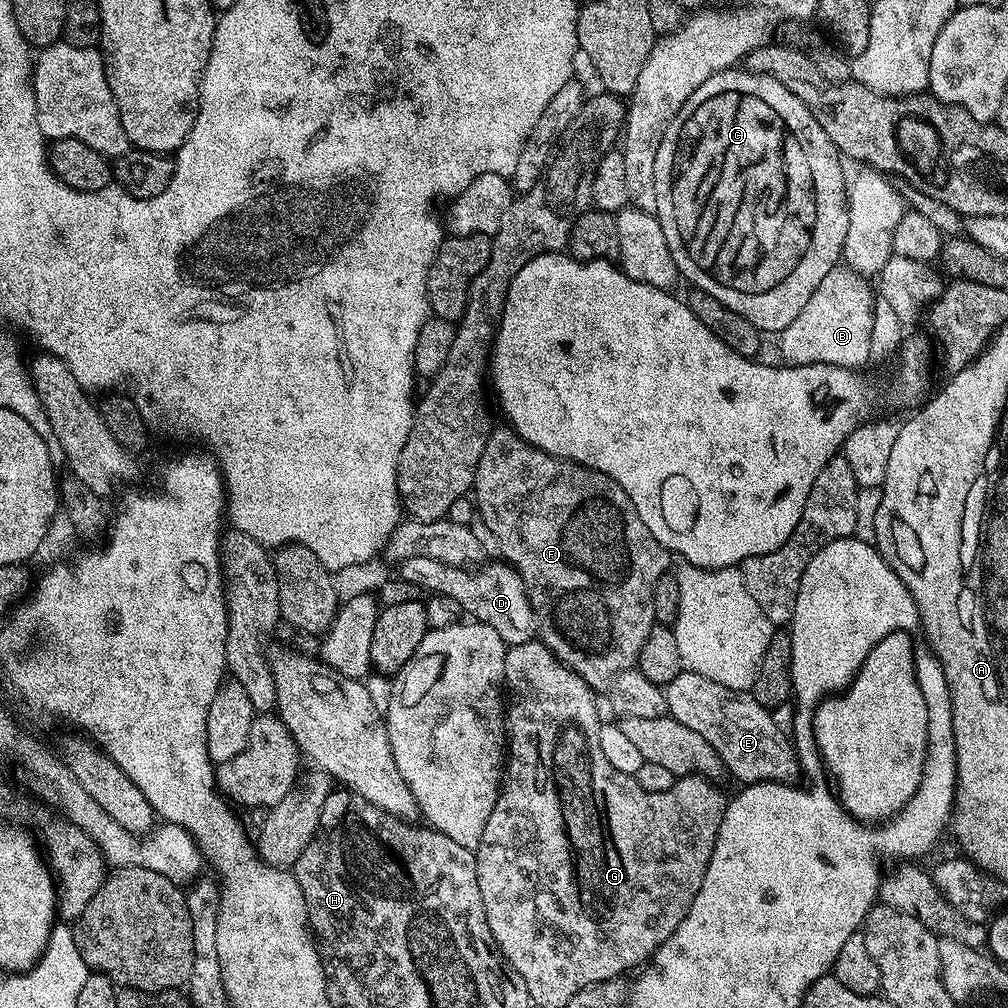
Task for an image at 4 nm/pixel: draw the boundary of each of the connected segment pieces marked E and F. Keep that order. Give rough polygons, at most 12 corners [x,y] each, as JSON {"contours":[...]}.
{"contours":[[[702,674],[664,688],[667,715],[741,785],[792,782],[800,760],[771,711]],[[489,431],[471,490],[540,643],[640,659],[673,553],[606,474]]]}

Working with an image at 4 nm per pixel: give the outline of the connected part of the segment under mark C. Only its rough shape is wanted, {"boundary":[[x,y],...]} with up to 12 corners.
{"boundary":[[715,72],[654,190],[693,289],[761,334],[841,263],[840,152],[764,72]]}

